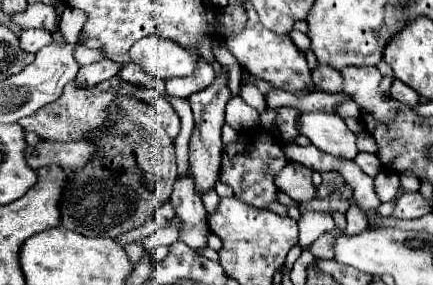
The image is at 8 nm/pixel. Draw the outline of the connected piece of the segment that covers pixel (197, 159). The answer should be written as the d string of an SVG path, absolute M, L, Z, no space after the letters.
M223 72L221 76L215 78L215 82L211 86L207 86L201 92L191 94L187 100L191 104L193 116L195 116L195 130L189 142L189 166L191 166L191 174L195 178L195 186L197 192L203 194L207 190L211 190L219 178L219 166L221 166L221 156L223 156L223 144L221 144L221 128L225 122L225 104L229 102L231 92L227 88L227 74Z

